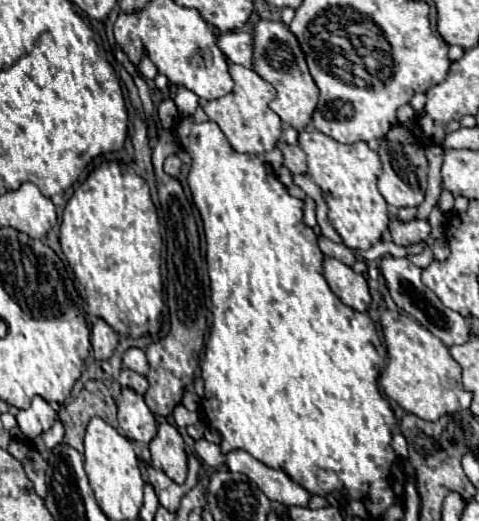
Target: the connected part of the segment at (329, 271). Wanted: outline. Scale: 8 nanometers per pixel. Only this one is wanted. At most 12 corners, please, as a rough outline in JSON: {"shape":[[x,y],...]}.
{"shape":[[334,257],[324,259],[332,293],[356,311],[368,311],[364,275]]}

